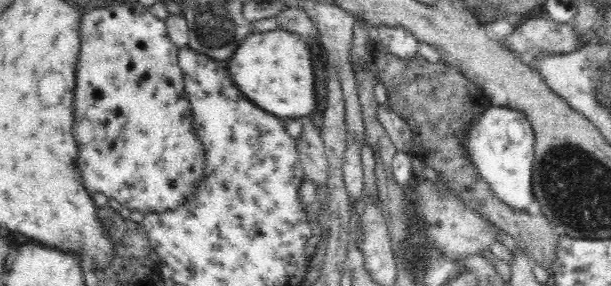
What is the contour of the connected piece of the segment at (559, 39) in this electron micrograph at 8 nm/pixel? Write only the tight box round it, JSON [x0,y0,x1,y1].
[503,18,583,63]

